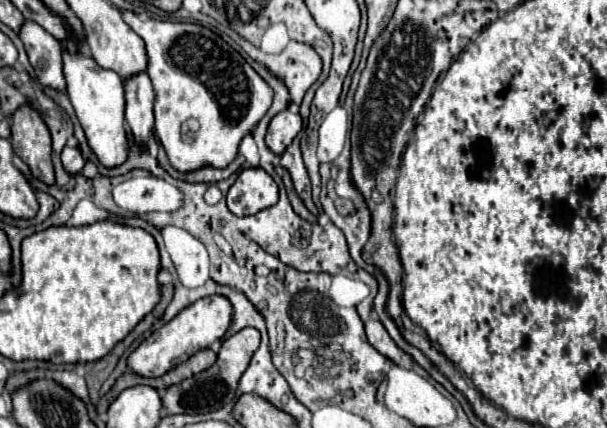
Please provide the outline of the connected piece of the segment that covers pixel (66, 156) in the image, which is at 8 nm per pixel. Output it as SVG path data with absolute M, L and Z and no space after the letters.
M65 146L65 148L63 148L63 152L61 152L61 162L63 162L63 166L65 166L65 170L67 170L69 174L81 172L81 168L83 168L83 164L85 164L81 152L79 152L77 148L73 148L73 146Z

